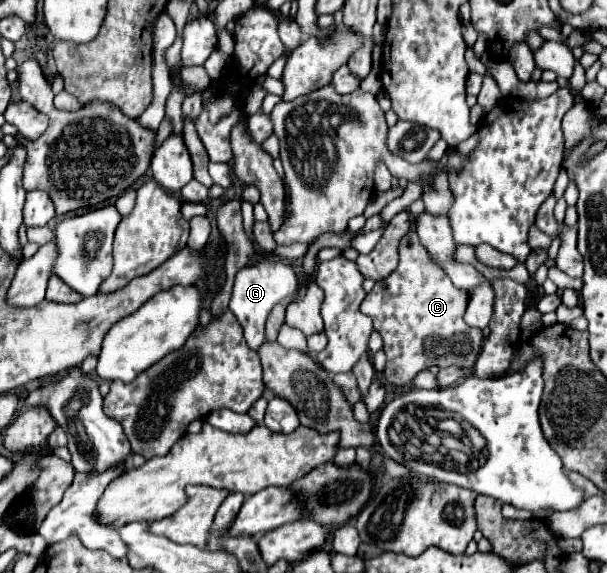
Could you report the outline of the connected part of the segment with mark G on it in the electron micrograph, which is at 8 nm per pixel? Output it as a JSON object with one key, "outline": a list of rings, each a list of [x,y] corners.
{"outline":[[[264,259],[256,265],[246,265],[242,271],[238,271],[234,279],[234,289],[232,289],[232,299],[230,299],[230,311],[236,315],[238,323],[244,329],[244,339],[250,349],[258,351],[258,347],[264,343],[264,323],[266,317],[270,315],[272,307],[292,295],[296,289],[296,273],[292,265],[284,261],[274,261],[274,259]]]}

